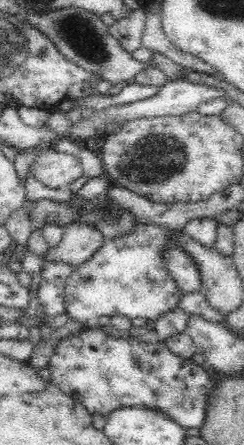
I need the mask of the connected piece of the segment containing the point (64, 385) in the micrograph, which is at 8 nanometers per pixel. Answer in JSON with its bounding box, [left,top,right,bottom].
[47,322,213,428]

